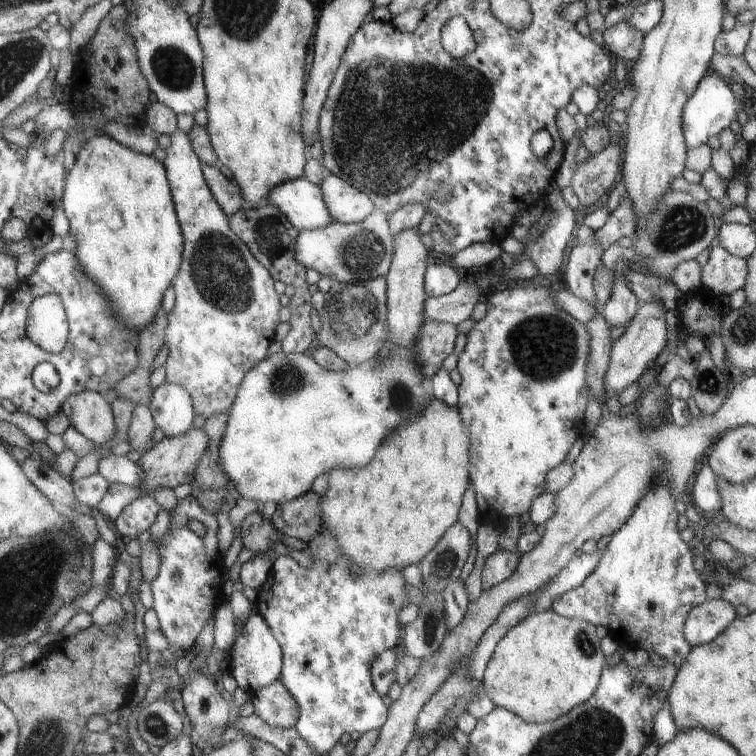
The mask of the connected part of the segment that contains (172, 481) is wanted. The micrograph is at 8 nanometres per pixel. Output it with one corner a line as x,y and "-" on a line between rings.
195,426
183,435
163,437
147,453
142,454
137,461
145,474
144,481
141,482
139,487
142,491
147,490
149,494
146,495
153,496
155,490
162,487
174,490
179,484
192,484
193,478
196,476
197,466
208,446
209,436
203,429

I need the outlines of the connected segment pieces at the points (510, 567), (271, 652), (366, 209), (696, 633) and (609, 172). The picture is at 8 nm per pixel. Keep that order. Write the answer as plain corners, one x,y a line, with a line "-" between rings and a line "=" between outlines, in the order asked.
497,550
492,553
486,559
481,572
481,587
483,590
500,585
508,577
512,577
513,572
520,564
520,560
521,557
518,554
507,550
=
257,612
248,618
242,628
242,634
233,642
233,654
226,672
232,674
240,688
252,694
259,688
267,687
281,676
283,667
283,650
281,644
272,634
264,617
=
330,173
320,184
326,206
334,221
357,223
374,210
373,199
345,179
=
706,600
690,612
684,626
685,637
693,647
709,643
736,617
735,606
727,600
=
609,141
599,153
578,164
571,186
582,206
592,206
614,188
620,172
620,143

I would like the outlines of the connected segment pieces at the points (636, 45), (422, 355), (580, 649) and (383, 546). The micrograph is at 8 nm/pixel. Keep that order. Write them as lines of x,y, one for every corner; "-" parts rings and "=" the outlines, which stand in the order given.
625,20
620,21
604,30
603,39
610,53
616,54
620,59
637,61
639,59
645,32
636,30
=
431,320
424,322
416,352
425,378
433,378
444,359
454,353
454,340
458,334
455,324
=
552,609
530,613
498,641
481,680
482,693
497,707
505,708
529,723
556,720
576,706
589,700
601,682
604,654
596,626
589,622
559,615
=
434,396
421,413
394,430
394,434
384,442
386,446
378,450
378,458
373,458
370,466
332,469
328,491
321,496
320,503
322,529
328,527
337,535
341,551
363,569
380,572
403,570
409,564
419,564
458,521
462,494
468,484
470,452
469,434
463,425
460,409
448,406

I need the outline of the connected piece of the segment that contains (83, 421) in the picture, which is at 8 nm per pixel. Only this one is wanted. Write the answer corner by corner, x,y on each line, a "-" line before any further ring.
86,389
71,398
72,424
89,441
101,445
117,432
116,415
104,394

